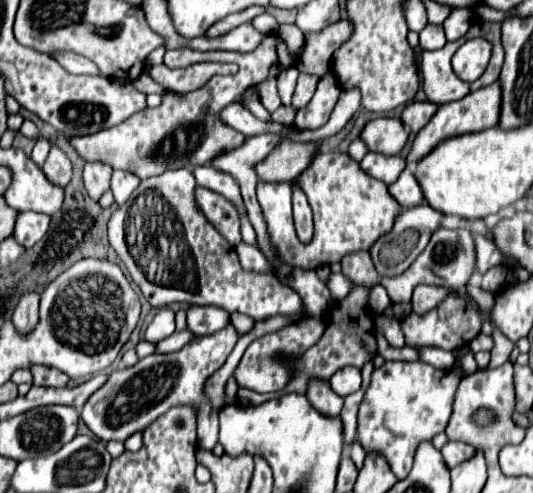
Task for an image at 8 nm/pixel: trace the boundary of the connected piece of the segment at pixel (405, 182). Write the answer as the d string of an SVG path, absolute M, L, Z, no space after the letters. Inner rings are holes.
M404 169L398 177L396 183L392 183L390 187L390 193L394 195L394 199L406 209L406 207L416 207L416 205L422 205L424 203L424 193L418 185L418 179L416 175L410 171L410 169Z

